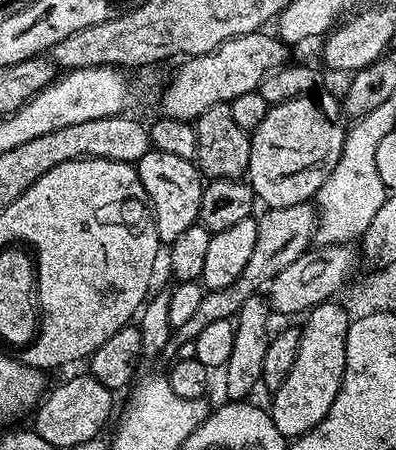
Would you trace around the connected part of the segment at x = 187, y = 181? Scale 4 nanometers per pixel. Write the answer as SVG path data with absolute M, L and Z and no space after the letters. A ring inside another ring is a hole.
M156 150L149 151L142 160L137 161L135 167L143 182L145 199L149 201L155 230L162 245L168 246L175 238L179 238L179 234L183 234L183 230L198 223L203 187L201 170L194 161Z

